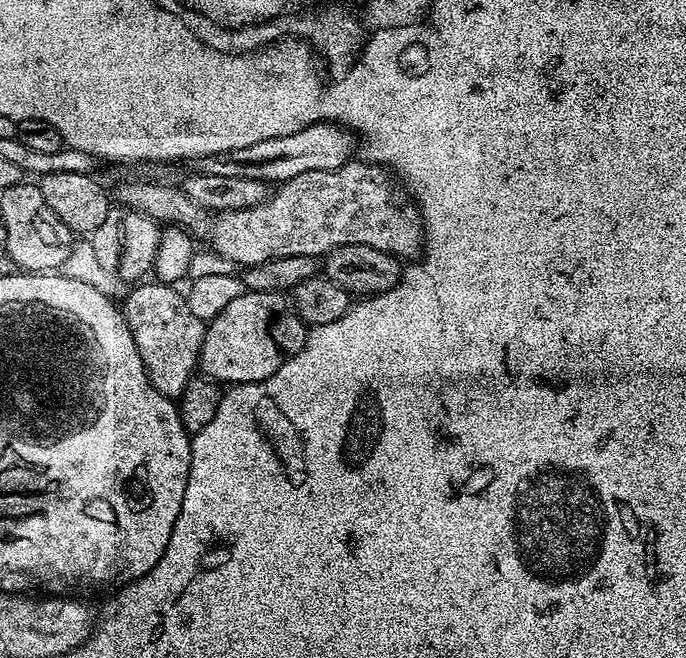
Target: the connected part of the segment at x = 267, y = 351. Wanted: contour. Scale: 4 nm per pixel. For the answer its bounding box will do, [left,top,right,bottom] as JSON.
[198,291,306,386]

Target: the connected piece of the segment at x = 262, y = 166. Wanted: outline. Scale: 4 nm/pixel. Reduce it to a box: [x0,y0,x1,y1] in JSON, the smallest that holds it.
[199,121,355,184]

